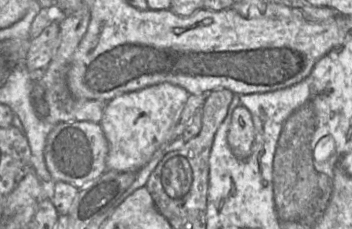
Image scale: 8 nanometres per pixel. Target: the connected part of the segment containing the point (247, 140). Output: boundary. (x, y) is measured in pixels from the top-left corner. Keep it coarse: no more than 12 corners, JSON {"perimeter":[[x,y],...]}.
{"perimeter":[[250,111],[232,113],[227,140],[233,154],[246,160],[255,130]]}

